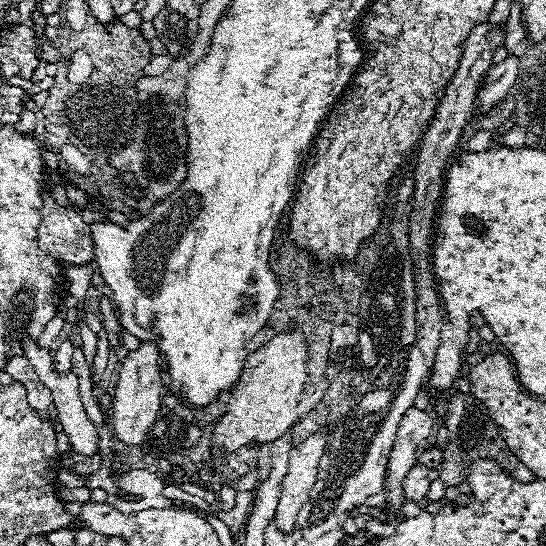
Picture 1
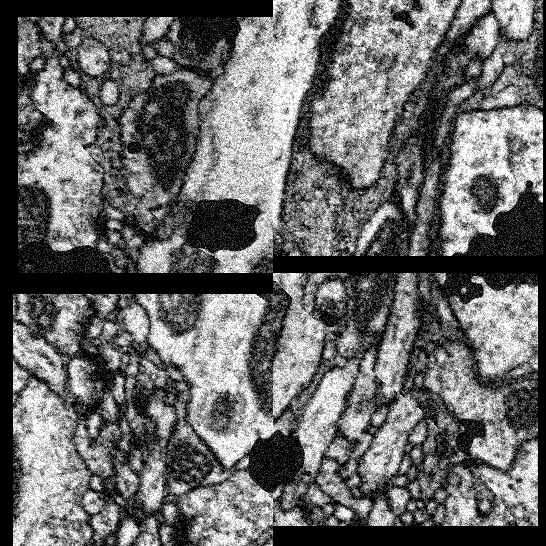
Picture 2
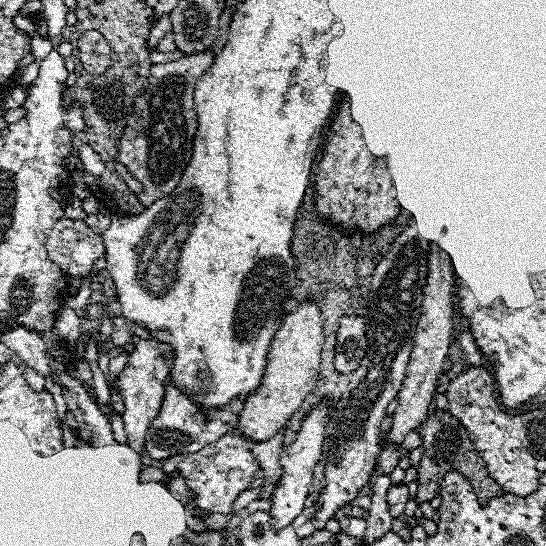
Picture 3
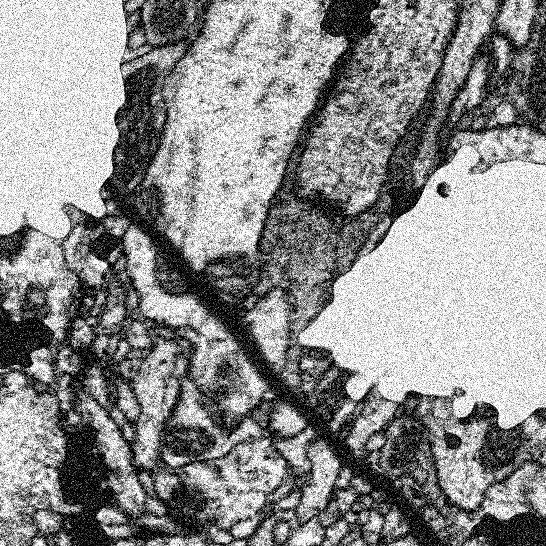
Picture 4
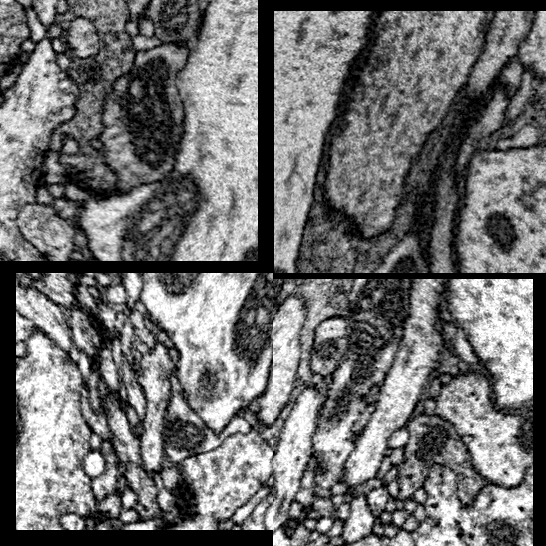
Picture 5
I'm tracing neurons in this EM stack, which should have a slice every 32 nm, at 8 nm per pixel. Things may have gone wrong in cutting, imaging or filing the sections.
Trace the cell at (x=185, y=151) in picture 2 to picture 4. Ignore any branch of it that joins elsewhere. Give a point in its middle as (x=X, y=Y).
(x=125, y=132)

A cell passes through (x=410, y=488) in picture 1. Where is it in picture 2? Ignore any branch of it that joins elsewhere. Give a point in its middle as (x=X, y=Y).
(x=398, y=497)

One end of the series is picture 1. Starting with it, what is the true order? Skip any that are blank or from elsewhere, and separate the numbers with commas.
1, 3, 4, 5, 2

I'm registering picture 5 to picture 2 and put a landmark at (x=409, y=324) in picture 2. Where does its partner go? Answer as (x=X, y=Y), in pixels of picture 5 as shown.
(x=421, y=358)

